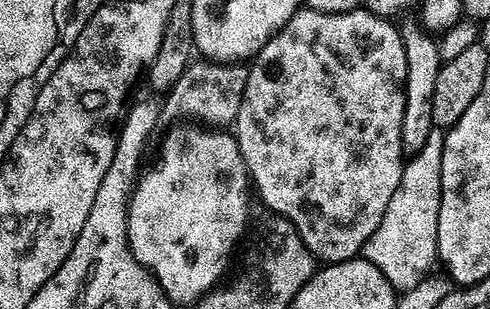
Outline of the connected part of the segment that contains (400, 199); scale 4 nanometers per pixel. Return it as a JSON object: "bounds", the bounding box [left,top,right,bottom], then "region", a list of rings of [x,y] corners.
{"bounds":[362,127,445,291],"region":[[[433,127],[428,135],[428,138],[426,139],[424,146],[422,146],[418,152],[411,154],[411,156],[405,160],[399,172],[400,182],[398,183],[398,187],[394,191],[394,195],[390,195],[390,203],[386,203],[386,211],[382,215],[382,219],[378,223],[373,234],[370,235],[370,237],[366,239],[364,243],[362,250],[362,256],[364,260],[374,263],[374,267],[378,267],[378,271],[380,271],[382,275],[386,277],[389,283],[391,283],[393,289],[397,291],[412,289],[414,286],[416,286],[416,284],[418,284],[419,281],[421,281],[421,279],[426,276],[429,270],[431,270],[428,268],[430,268],[432,264],[435,266],[438,261],[436,255],[436,240],[438,239],[438,207],[440,206],[440,184],[442,183],[442,147],[444,146],[444,135],[445,130]]]}

